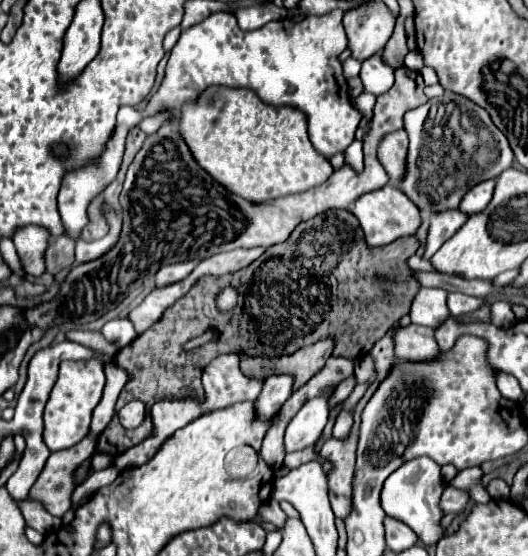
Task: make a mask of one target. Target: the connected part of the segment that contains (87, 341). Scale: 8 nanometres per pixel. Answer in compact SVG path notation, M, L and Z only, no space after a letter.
M70 331L68 339L70 341L80 341L82 345L88 345L96 351L104 351L104 353L108 353L108 357L114 357L116 351L118 351L118 349L114 349L114 345L106 343L104 337L98 331Z

